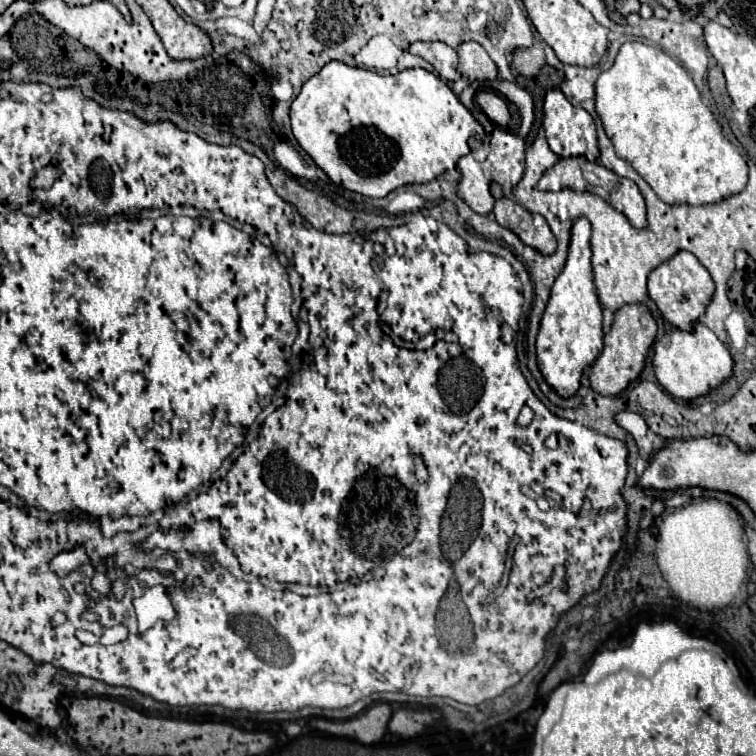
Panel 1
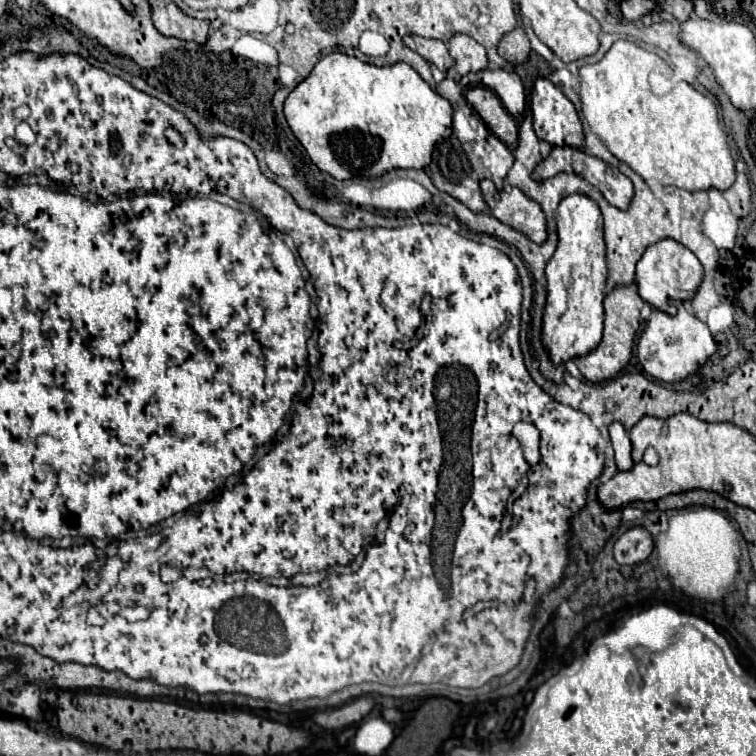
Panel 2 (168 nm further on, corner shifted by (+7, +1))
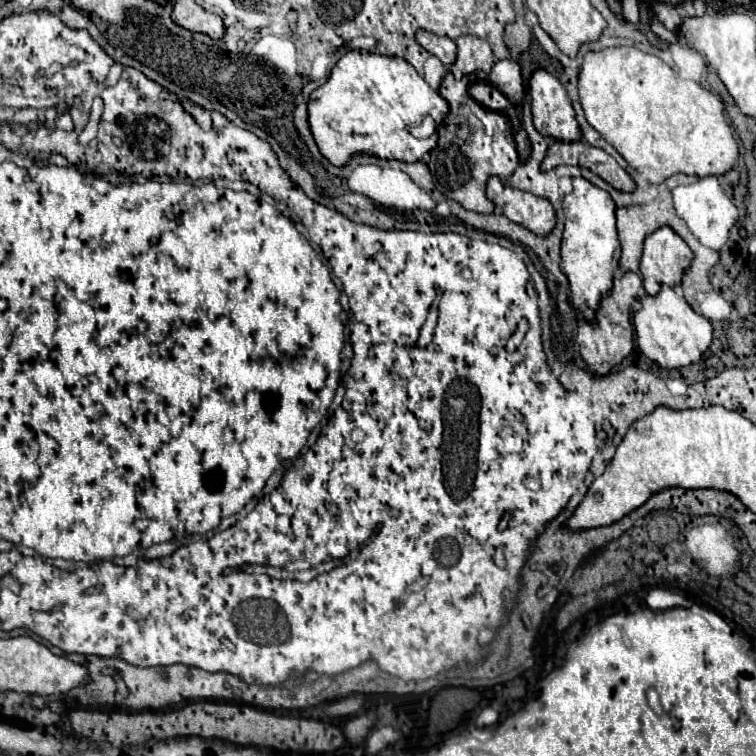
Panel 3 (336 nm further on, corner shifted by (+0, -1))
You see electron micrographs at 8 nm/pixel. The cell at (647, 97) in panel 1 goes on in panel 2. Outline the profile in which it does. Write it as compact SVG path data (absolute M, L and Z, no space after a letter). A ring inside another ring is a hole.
M617 40L609 52L595 64L585 64L579 70L581 80L581 110L593 134L597 134L611 154L635 170L647 184L673 184L685 190L727 190L735 182L735 162L727 146L727 136L721 128L715 104L687 82L677 82L667 92L659 92L651 84L651 74L671 80L673 72L657 54L639 48L633 42Z

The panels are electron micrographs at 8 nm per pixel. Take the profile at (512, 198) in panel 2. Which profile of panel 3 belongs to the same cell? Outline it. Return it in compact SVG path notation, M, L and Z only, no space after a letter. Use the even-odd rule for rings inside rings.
M504 186L504 192L498 194L498 204L500 204L502 214L506 218L510 218L512 222L528 228L530 232L534 232L538 236L548 236L556 224L555 210L552 204L546 198L538 198L538 196L530 194L530 192Z

